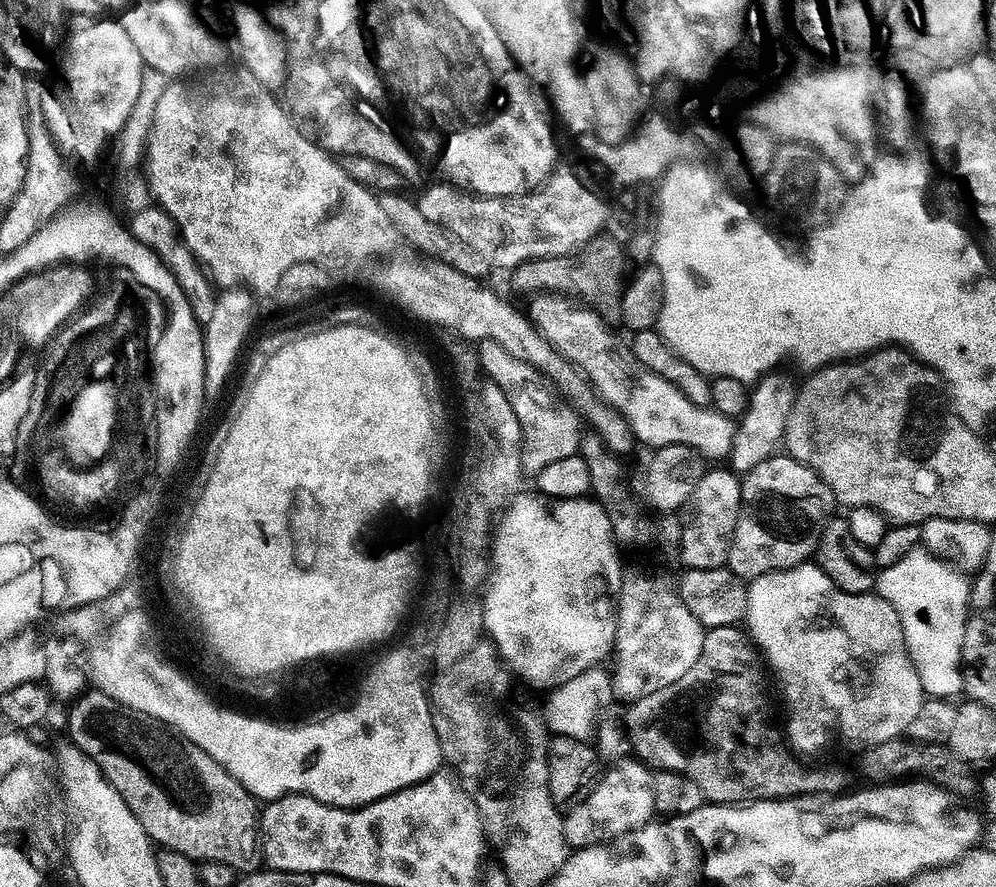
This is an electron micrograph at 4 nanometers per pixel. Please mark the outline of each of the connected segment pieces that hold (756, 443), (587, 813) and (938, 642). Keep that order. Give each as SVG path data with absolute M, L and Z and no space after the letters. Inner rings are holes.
M780 372L768 373L753 387L748 410L740 417L730 457L731 471L736 474L753 472L762 462L777 455L784 443L784 430L795 400L796 386Z
M631 758L613 763L600 777L600 784L586 798L563 817L565 842L569 849L597 848L613 840L637 832L653 823L658 813L655 804L655 775L653 769ZM609 770L609 772L608 772Z
M921 550L898 566L885 568L876 581L876 592L898 610L906 646L920 672L925 693L932 698L952 698L964 689L964 639L966 638L973 585L969 577L946 561Z

